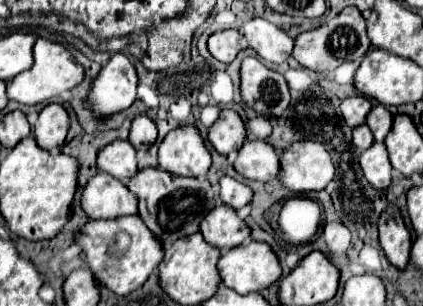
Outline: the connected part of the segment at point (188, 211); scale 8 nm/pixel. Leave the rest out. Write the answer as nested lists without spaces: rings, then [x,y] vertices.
[[[146,167],[128,179],[126,185],[138,195],[138,215],[164,245],[172,245],[176,239],[196,233],[200,221],[216,207],[216,193],[206,177],[172,177],[172,173],[160,171],[160,167]]]

